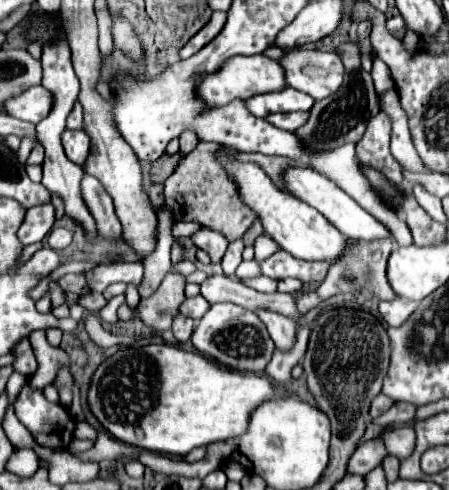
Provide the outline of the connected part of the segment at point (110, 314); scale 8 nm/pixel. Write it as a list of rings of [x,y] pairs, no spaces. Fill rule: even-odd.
[[[120,294],[118,296],[111,298],[107,302],[106,306],[99,311],[99,315],[107,323],[112,324],[117,322],[119,320],[117,316],[117,310],[124,302],[125,294]]]

